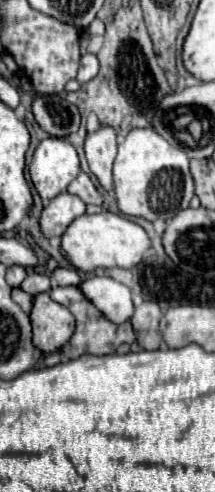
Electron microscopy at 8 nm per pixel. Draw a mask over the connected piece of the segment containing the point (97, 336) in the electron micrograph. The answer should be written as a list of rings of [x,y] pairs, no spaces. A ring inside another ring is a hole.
[[[56,286],[52,288],[50,296],[58,302],[58,304],[64,304],[76,318],[76,330],[72,334],[72,338],[62,346],[62,354],[66,358],[80,358],[82,354],[96,354],[96,356],[104,356],[104,354],[114,354],[116,348],[122,344],[122,342],[128,342],[130,344],[130,338],[134,342],[134,330],[132,330],[132,324],[130,322],[124,322],[124,324],[112,324],[110,320],[106,320],[100,310],[88,300],[82,296],[82,292],[76,288],[76,286]],[[98,324],[104,324],[104,326],[98,326]]]

